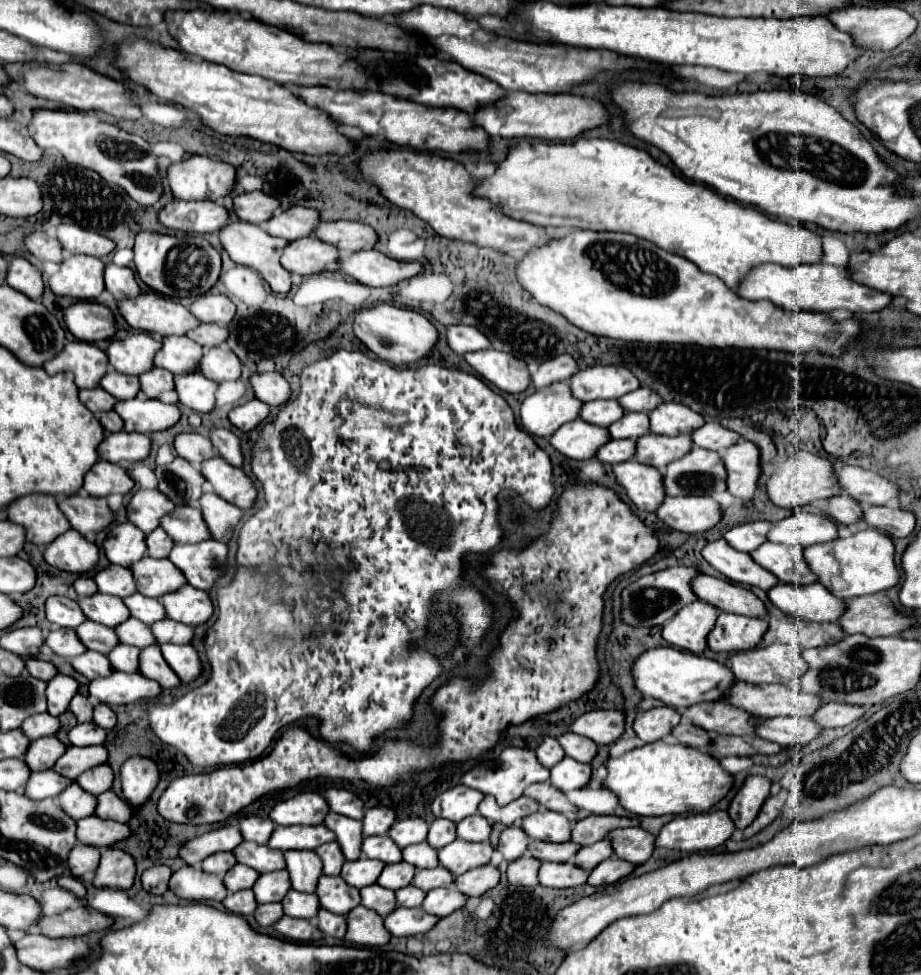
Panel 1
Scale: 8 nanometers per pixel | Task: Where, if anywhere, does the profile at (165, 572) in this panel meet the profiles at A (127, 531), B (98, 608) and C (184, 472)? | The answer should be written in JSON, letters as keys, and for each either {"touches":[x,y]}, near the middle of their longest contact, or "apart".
{"A":{"touches":[138,560]},"B":"apart","C":"apart"}

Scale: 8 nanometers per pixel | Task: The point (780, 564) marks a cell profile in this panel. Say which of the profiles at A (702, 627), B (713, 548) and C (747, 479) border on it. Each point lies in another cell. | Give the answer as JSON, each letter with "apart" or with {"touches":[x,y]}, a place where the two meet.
{"A":"apart","B":{"touches":[764,567]},"C":"apart"}

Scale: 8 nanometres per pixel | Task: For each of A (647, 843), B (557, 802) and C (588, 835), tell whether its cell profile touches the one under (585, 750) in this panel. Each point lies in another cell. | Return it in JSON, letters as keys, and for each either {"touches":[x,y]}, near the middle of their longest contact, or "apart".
{"A":"apart","B":"apart","C":"apart"}

